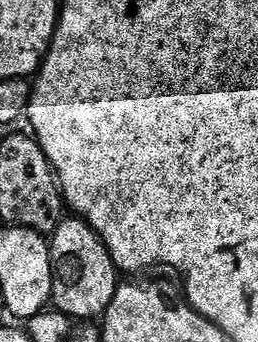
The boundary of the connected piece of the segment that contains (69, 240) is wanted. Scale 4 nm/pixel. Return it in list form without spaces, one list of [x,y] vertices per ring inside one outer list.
[[[75,216],[65,217],[50,236],[50,257],[52,258],[52,304],[57,311],[74,322],[94,322],[105,317],[108,306],[120,283],[118,267],[111,260],[107,247],[85,220]]]

